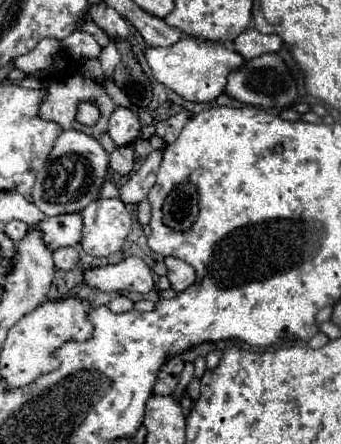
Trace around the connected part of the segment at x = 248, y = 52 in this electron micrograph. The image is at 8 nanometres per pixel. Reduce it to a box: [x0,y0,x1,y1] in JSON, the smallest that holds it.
[233,27,283,59]

